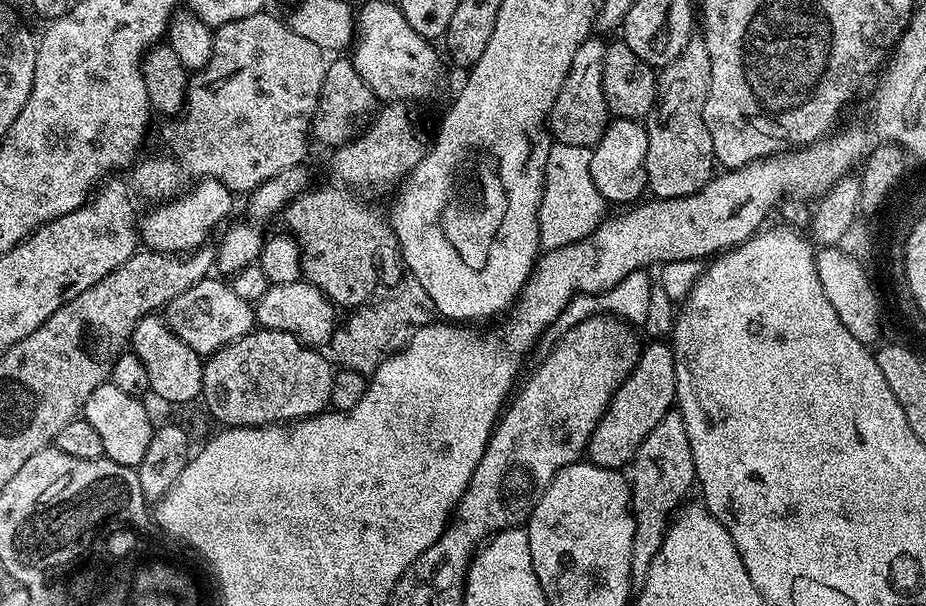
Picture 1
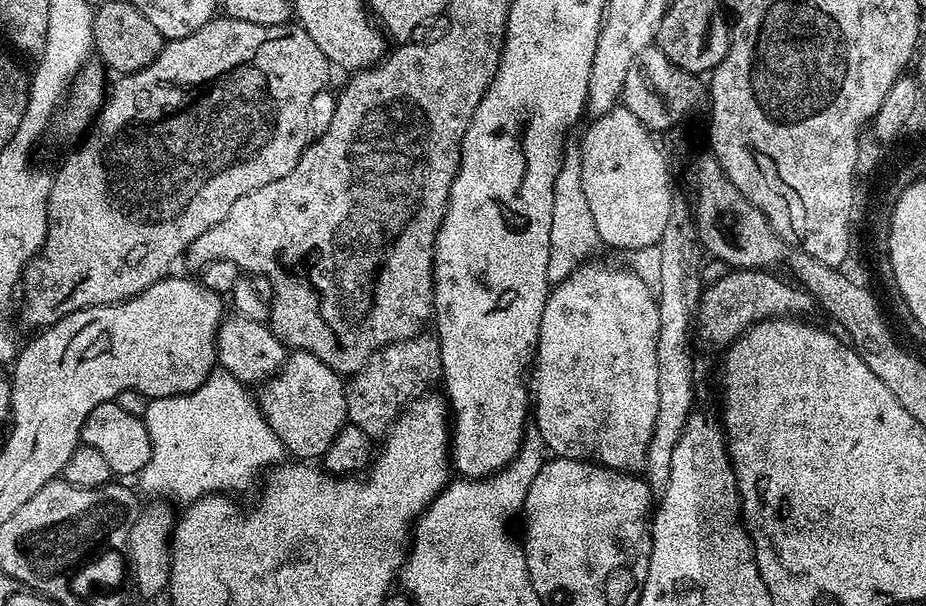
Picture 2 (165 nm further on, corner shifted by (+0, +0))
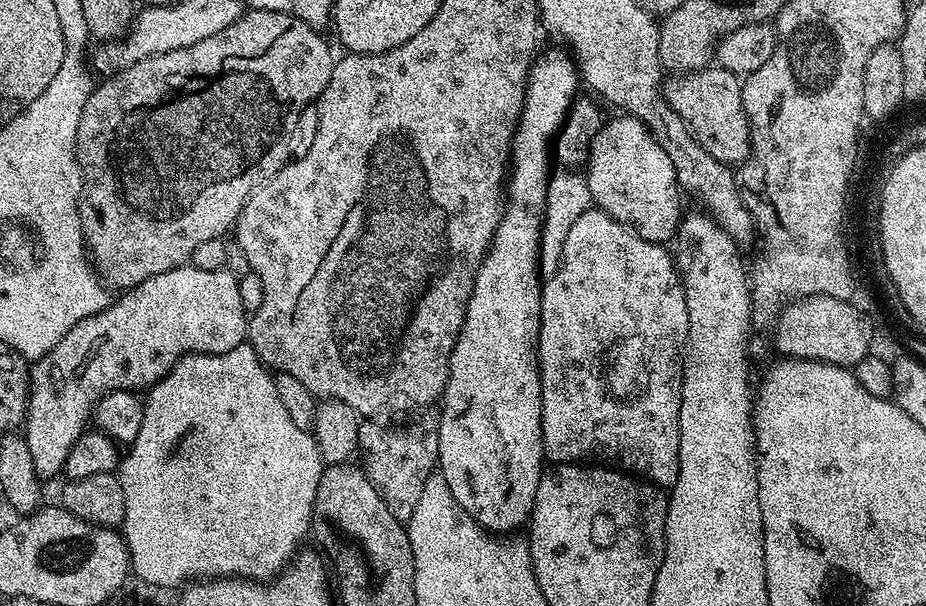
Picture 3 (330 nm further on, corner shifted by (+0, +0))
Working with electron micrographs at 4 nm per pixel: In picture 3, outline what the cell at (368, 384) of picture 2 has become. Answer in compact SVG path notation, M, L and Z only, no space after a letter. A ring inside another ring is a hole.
M376 422L361 423L358 434L359 455L364 455L362 467L368 481L376 487L378 494L392 508L393 514L402 522L410 520L414 514L422 486L426 478L438 468L438 434L436 428L416 428L413 432L403 432L400 428L383 428Z

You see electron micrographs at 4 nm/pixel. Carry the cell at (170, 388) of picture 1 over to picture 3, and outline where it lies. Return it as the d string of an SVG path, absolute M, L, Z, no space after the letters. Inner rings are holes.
M191 266L154 274L138 286L121 291L106 310L80 320L43 358L30 368L28 414L22 425L22 435L30 446L36 473L42 478L60 476L66 454L89 427L96 405L104 396L116 391L139 393L153 388L184 356L192 353L222 354L245 343L250 336L250 320L238 294L238 278L227 268L198 270Z

